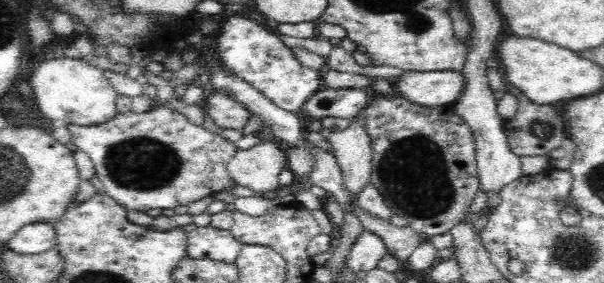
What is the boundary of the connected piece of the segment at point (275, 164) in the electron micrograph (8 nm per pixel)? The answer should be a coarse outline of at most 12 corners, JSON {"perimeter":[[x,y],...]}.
{"perimeter":[[276,143],[238,150],[235,184],[262,194],[281,188],[286,155]]}

